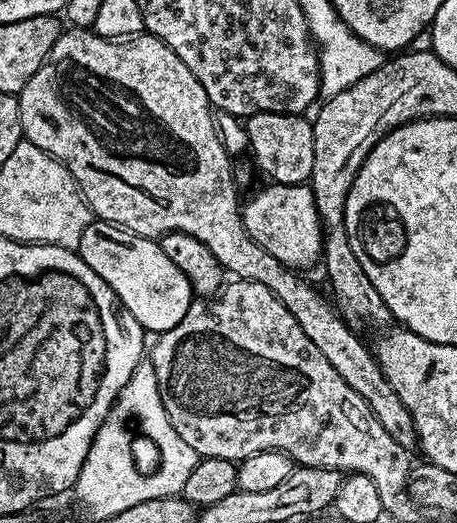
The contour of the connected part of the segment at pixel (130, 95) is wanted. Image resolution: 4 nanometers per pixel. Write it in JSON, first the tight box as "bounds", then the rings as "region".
{"bounds":[17,28,419,452],"region":[[[89,28],[66,29],[59,36],[59,40],[55,40],[55,48],[51,48],[51,52],[45,63],[39,68],[39,72],[35,72],[35,76],[31,76],[31,80],[27,80],[27,84],[21,89],[17,107],[21,113],[23,138],[30,141],[31,144],[35,144],[36,148],[41,148],[43,152],[49,153],[51,157],[61,162],[69,170],[77,182],[86,204],[90,206],[100,221],[111,222],[114,226],[121,226],[124,230],[130,230],[132,234],[154,240],[160,239],[161,235],[170,234],[170,232],[187,232],[187,236],[195,236],[195,240],[203,240],[203,244],[207,244],[207,248],[211,248],[215,260],[219,260],[221,269],[232,275],[234,279],[263,284],[263,288],[271,288],[271,292],[275,292],[275,296],[285,305],[287,312],[291,312],[291,316],[295,316],[295,321],[298,322],[299,328],[303,328],[305,335],[310,338],[311,344],[315,344],[315,348],[319,348],[319,352],[323,352],[323,357],[330,362],[331,368],[335,368],[335,372],[339,372],[339,376],[343,376],[347,388],[355,388],[355,392],[359,392],[359,396],[363,396],[363,400],[367,400],[371,412],[375,412],[375,416],[383,428],[390,433],[391,438],[400,447],[410,452],[418,447],[419,439],[414,420],[411,419],[411,412],[407,412],[407,408],[403,404],[403,400],[399,400],[395,388],[391,388],[391,384],[387,384],[387,378],[383,376],[383,372],[379,368],[374,351],[370,347],[369,350],[365,347],[364,340],[350,329],[350,323],[338,313],[338,307],[332,301],[329,303],[319,291],[303,279],[305,277],[298,271],[284,266],[275,256],[271,256],[271,253],[260,247],[246,232],[242,218],[242,207],[239,205],[239,201],[237,202],[237,182],[233,179],[233,166],[229,163],[231,155],[225,150],[217,132],[217,125],[214,122],[214,107],[209,105],[209,97],[207,92],[203,92],[203,84],[199,84],[199,80],[195,80],[195,76],[191,76],[191,68],[187,68],[187,64],[183,64],[183,60],[179,60],[179,56],[175,56],[175,52],[171,52],[171,48],[167,48],[167,44],[163,44],[163,40],[154,38],[148,32],[138,34],[136,38],[114,40],[94,34]]]}

